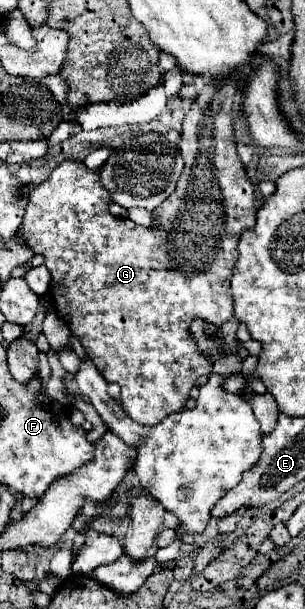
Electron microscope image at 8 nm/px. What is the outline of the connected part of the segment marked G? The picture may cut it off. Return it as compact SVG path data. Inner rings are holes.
M230 75L226 81L222 81L222 83L218 83L216 85L216 81L210 81L210 83L206 83L204 85L204 89L202 89L202 93L194 99L194 103L192 103L192 107L190 107L190 111L186 113L186 117L184 117L184 123L182 123L182 139L180 139L180 151L182 151L182 159L184 159L184 171L182 171L182 175L180 175L180 181L178 181L178 187L176 187L176 191L162 203L162 211L156 211L158 213L158 217L162 219L162 225L160 227L140 227L140 225L136 225L136 229L132 229L130 227L130 219L120 219L120 217L114 217L112 213L110 213L110 193L100 185L100 183L94 183L94 179L100 179L98 175L98 171L90 171L90 169L86 169L86 165L82 163L82 161L64 161L64 163L60 163L52 173L50 173L50 177L46 179L46 181L42 181L40 185L36 185L34 189L32 189L32 193L28 195L28 207L26 207L26 215L24 215L24 221L22 221L22 235L24 235L24 241L32 247L32 251L36 253L36 255L42 255L44 257L44 265L48 267L48 271L50 271L50 275L52 275L52 283L50 283L50 295L52 295L52 299L54 299L54 305L56 305L56 311L58 311L58 315L66 321L66 325L70 327L70 331L72 331L72 335L76 335L78 339L80 339L80 343L82 343L82 347L84 347L84 351L86 351L86 355L92 359L92 363L96 365L96 369L100 371L100 375L108 381L108 383L118 383L120 387L122 387L122 393L120 393L120 407L122 407L122 411L128 415L128 417L132 417L136 423L140 423L140 425L156 425L156 423L160 423L164 417L168 417L170 413L178 413L178 411L182 411L184 409L184 405L186 405L186 401L190 399L190 391L192 391L192 387L196 385L196 379L198 377L202 377L202 375L208 375L208 373L212 373L212 363L204 357L204 355L200 355L198 351L196 351L196 341L192 339L192 335L190 335L190 323L196 319L196 317L200 317L200 319L206 319L206 321L210 321L210 323L226 323L228 319L232 319L232 293L230 293L230 279L232 279L232 271L234 271L234 265L236 265L236 259L238 259L238 239L240 239L240 235L244 233L244 231L248 231L248 229L252 229L254 227L254 221L256 221L256 201L254 201L254 185L250 183L250 179L248 179L248 175L244 175L244 165L240 163L240 159L238 159L238 153L236 153L236 137L234 137L234 125L232 125L232 111L234 111L234 101L236 101L236 93L238 93L238 77L236 75ZM110 229L120 229L122 231L122 235L124 235L124 231L126 229L132 229L132 231L128 231L128 247L124 247L122 243L122 237L120 237L120 241L116 239L116 237L112 237L112 241L108 241L106 243L106 237L104 235L108 235L110 233Z

